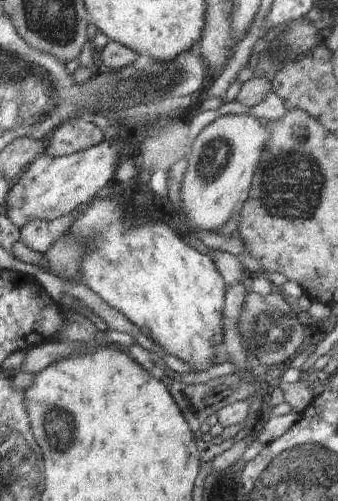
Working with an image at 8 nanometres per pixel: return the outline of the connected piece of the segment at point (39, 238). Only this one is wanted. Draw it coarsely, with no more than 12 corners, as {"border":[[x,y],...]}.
{"border":[[86,205],[58,219],[32,220],[21,240],[43,254],[66,234]]}

